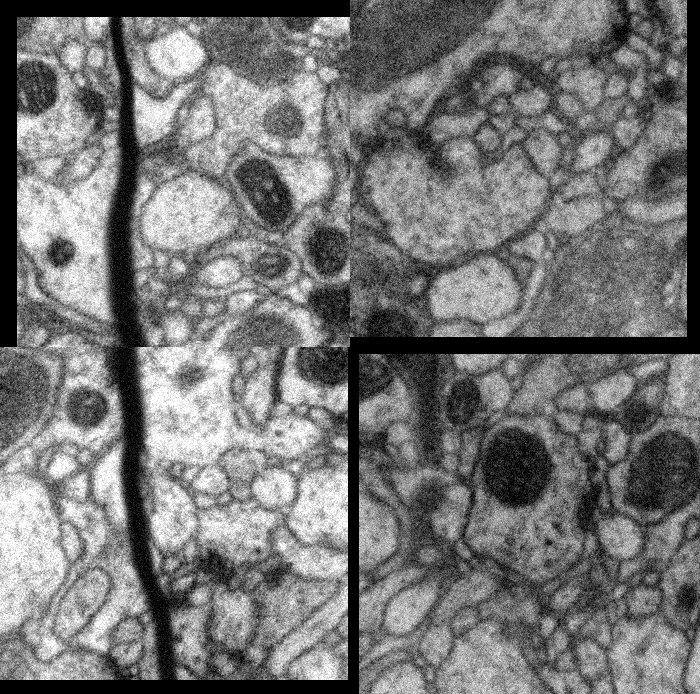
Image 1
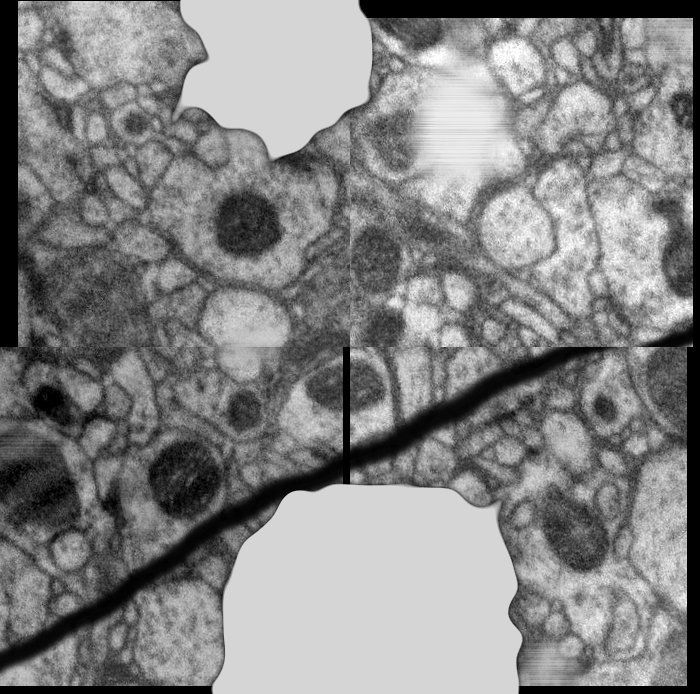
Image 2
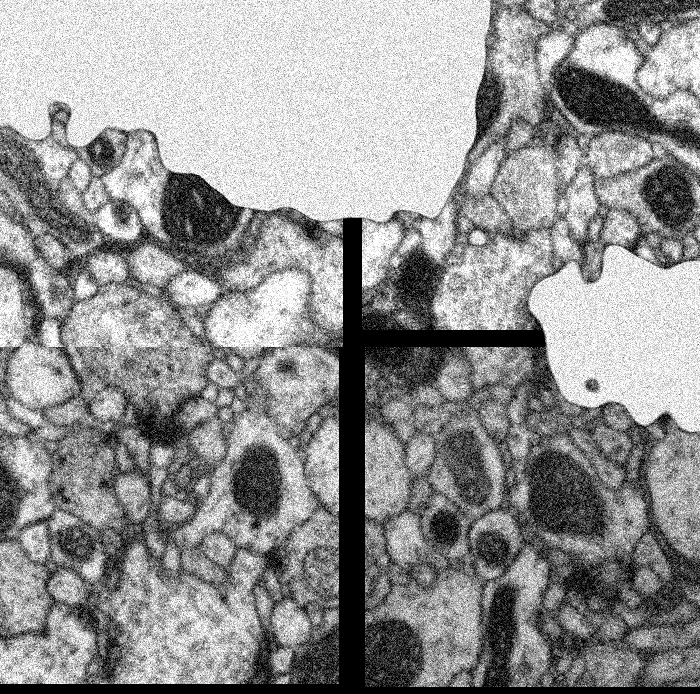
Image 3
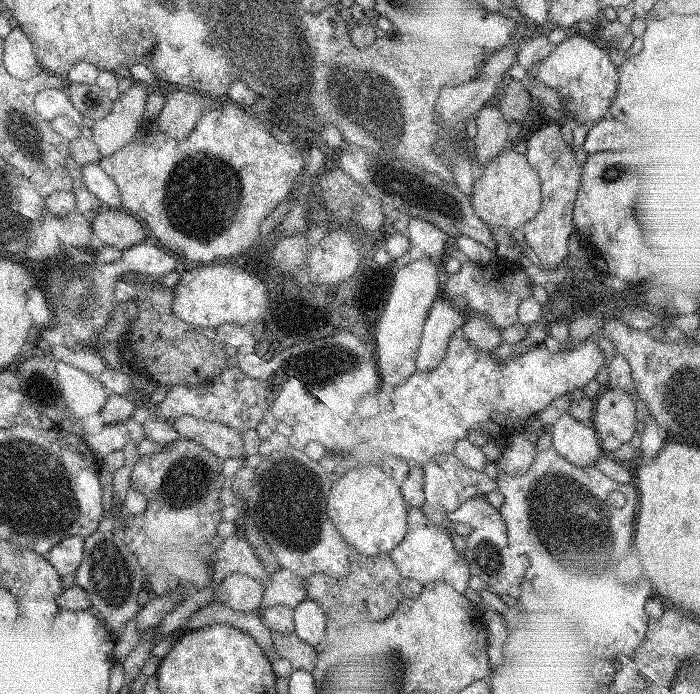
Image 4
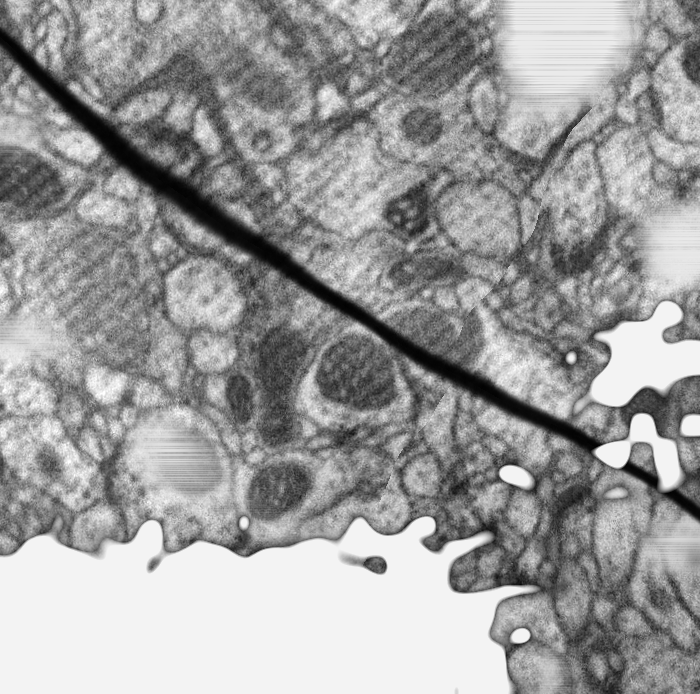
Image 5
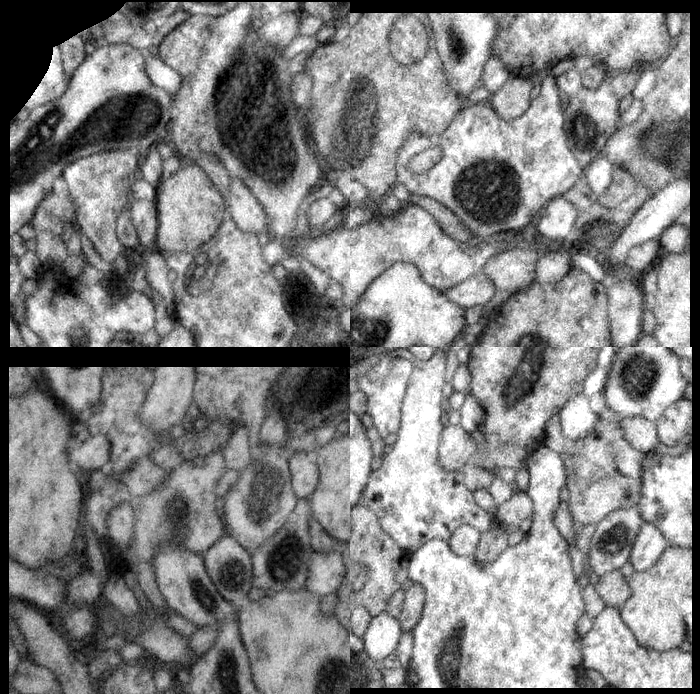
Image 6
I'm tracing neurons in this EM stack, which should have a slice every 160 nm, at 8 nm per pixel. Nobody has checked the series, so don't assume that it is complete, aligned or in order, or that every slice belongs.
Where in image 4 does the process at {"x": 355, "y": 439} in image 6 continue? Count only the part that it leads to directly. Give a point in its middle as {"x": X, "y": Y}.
{"x": 370, "y": 508}

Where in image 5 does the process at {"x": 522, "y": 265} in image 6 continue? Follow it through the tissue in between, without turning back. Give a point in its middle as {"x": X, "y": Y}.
{"x": 100, "y": 210}

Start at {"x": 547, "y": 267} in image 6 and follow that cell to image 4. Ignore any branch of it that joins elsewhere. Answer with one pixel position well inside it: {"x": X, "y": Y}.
{"x": 73, "y": 231}

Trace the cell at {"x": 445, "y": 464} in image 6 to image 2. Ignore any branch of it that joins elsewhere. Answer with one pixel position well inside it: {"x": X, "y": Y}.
{"x": 173, "y": 417}

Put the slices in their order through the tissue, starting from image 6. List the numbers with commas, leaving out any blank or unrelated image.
6, 3, 4, 2, 1, 5

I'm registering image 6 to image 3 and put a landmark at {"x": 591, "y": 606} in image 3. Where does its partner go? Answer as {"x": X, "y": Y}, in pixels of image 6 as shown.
{"x": 131, "y": 633}

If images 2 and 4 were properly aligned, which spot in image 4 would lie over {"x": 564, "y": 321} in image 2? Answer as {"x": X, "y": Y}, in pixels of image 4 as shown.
{"x": 550, "y": 276}

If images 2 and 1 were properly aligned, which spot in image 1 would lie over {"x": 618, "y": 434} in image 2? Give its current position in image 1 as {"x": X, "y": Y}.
{"x": 80, "y": 444}

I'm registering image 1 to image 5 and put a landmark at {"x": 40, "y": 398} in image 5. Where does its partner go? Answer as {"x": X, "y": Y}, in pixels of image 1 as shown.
{"x": 666, "y": 404}

